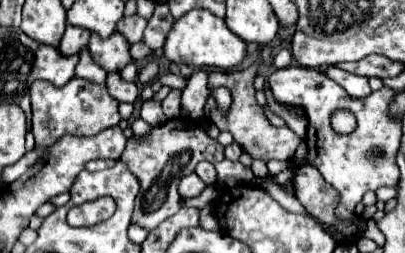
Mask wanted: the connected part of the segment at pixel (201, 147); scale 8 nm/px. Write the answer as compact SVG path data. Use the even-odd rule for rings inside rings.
M181 118L167 120L165 124L157 126L145 140L135 142L133 138L129 138L121 160L127 162L129 170L139 178L141 184L141 190L135 198L131 224L137 224L145 230L153 230L155 226L159 226L159 222L163 222L181 208L181 196L177 194L181 174L195 172L195 166L201 160L219 162L223 158L223 146L217 140L213 140L201 126L189 124Z

